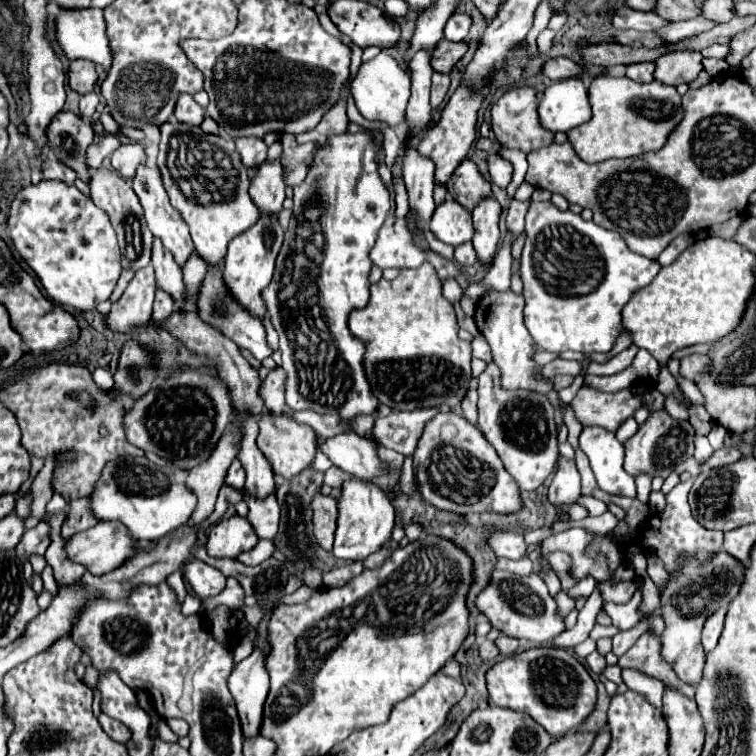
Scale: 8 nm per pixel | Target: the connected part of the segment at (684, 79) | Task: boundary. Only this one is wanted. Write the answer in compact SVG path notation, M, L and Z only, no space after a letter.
M676 51L662 55L654 61L654 79L666 85L680 85L680 83L690 83L698 77L702 71L702 55L700 51Z

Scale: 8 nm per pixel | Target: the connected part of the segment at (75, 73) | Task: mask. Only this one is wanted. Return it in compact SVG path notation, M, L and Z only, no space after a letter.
M78 59L78 61L72 61L70 67L68 67L68 83L70 87L84 95L88 91L94 89L98 81L98 73L96 73L96 65L86 61L86 59Z

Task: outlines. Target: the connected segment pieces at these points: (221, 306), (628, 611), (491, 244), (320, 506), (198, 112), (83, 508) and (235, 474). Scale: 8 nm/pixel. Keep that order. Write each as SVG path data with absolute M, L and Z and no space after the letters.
M222 263L218 267L208 267L208 275L202 283L202 289L200 289L200 297L198 297L198 303L196 303L196 309L200 313L200 317L204 321L208 321L210 325L218 327L226 337L230 337L238 347L244 347L248 349L258 361L264 361L266 357L272 355L272 349L266 341L266 331L264 331L264 325L260 319L254 319L250 317L238 303L234 303L232 295L228 293L224 281L222 281Z
M636 591L632 601L626 605L616 605L616 603L604 603L603 610L612 617L612 623L620 629L632 629L634 625L638 625L638 621L642 619L642 615L638 613L638 605L640 605L640 591Z
M490 195L478 203L472 211L474 219L474 249L478 253L478 259L482 263L490 263L490 259L496 253L496 245L500 239L498 231L498 219L500 219L500 203Z
M316 495L310 503L312 507L312 523L314 523L314 537L318 545L326 551L332 549L334 531L336 531L336 499Z
M180 95L176 109L174 109L174 115L182 123L190 123L194 127L200 127L206 117L206 111L192 99L192 95Z
M88 497L84 499L74 499L68 503L68 511L66 511L66 519L62 523L62 537L70 539L74 533L84 531L94 527L98 521L90 515L88 511Z
M234 459L234 463L228 469L228 475L226 475L226 485L234 487L234 489L242 489L244 479L246 479L246 471L242 471L242 463L238 463L238 459Z

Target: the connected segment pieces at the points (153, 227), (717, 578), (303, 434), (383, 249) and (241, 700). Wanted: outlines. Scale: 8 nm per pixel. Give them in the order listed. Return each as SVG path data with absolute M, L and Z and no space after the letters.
M152 159L138 167L138 173L136 173L136 177L134 177L134 185L132 185L132 187L134 187L134 193L138 195L138 199L140 199L140 203L142 203L144 217L146 217L146 223L148 223L150 231L152 231L156 237L162 239L164 247L170 249L170 253L174 255L174 261L176 261L180 267L184 267L186 259L190 259L190 255L194 255L196 251L194 251L190 233L188 233L188 229L186 229L186 223L182 221L182 217L178 215L178 211L176 211L176 209L170 205L170 201L168 201L168 195L166 195L166 191L164 191L162 181L160 181L160 171L158 171L158 167L156 167L156 163L154 163Z
M720 551L716 553L710 563L698 565L690 563L682 569L678 577L672 577L668 587L662 591L662 607L660 613L664 615L666 629L662 633L662 657L666 663L674 667L674 673L684 683L696 687L702 679L702 667L706 663L704 649L700 645L700 631L704 627L704 621L720 607L720 601L728 593L738 593L742 583L744 565L738 563L728 553Z
M264 415L258 419L258 427L260 427L260 433L258 433L258 447L260 451L266 455L266 459L272 463L272 469L274 473L290 479L294 475L298 475L302 469L308 469L314 455L316 455L316 433L310 425L306 423L298 423L294 421L290 415Z
M394 215L386 217L386 221L384 221L380 233L378 233L376 245L374 245L372 251L370 251L370 261L372 261L376 267L380 267L380 269L392 269L392 267L394 267L394 269L418 269L422 263L430 263L430 265L436 269L440 281L456 279L456 277L462 273L460 267L458 267L454 261L450 261L450 259L438 255L438 253L432 251L432 249L420 249L420 247L414 243L414 237L412 237L412 231L408 229L406 219L398 219L398 217L394 217Z
M258 649L234 667L228 687L236 703L244 739L258 737L262 707L268 695L268 673L264 669L264 655Z

